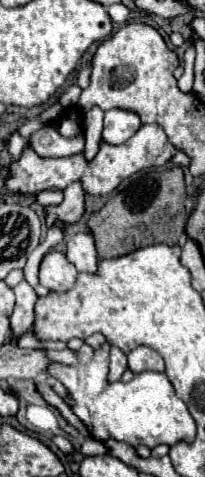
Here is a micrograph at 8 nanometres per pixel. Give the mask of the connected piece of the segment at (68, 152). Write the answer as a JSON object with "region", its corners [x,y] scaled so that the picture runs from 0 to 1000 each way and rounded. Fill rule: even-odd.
{"region":[[[215,264],[137,289],[137,306],[195,331],[332,331],[361,323],[400,323],[420,294],[410,289],[312,289],[283,277],[283,268]]]}

